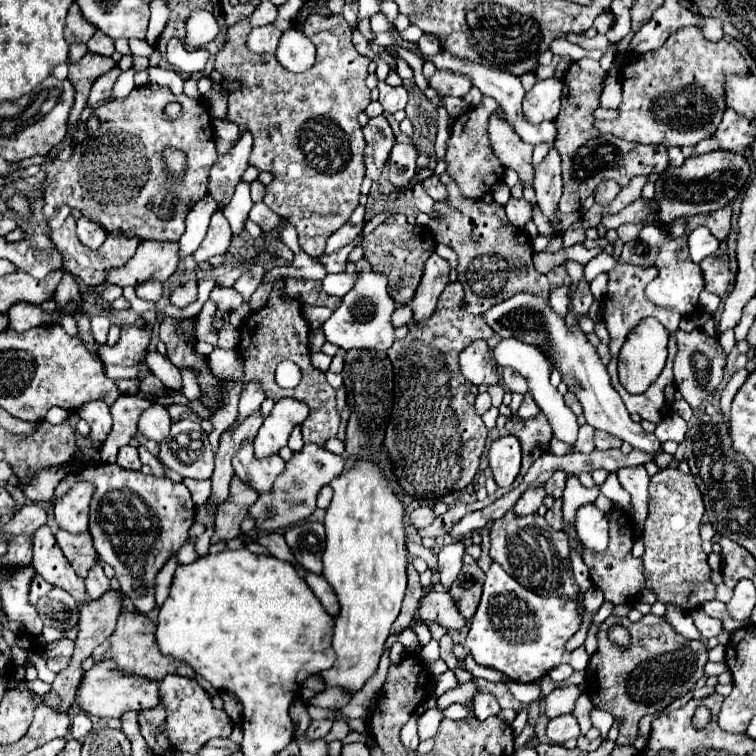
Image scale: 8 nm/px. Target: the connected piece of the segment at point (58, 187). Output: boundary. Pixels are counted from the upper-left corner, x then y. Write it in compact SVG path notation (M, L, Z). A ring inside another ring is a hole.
M149 83L135 87L123 101L101 103L93 109L93 115L101 121L99 129L77 145L67 161L53 159L45 169L47 177L53 179L43 193L45 217L51 217L61 203L67 203L71 209L79 209L87 219L101 223L107 231L121 229L141 239L179 241L185 231L187 213L207 195L209 169L217 161L213 125L207 107L189 99L185 93L173 95L169 87ZM171 101L181 105L181 117L175 121L163 119L163 109ZM165 147L185 151L185 177L169 177L169 171L163 165ZM167 191L175 191L179 203L173 219L161 221L157 211L161 209ZM149 203L155 207L149 209Z

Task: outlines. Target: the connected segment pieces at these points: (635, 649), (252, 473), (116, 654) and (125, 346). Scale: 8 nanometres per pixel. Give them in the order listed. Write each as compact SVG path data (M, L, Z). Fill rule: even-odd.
M645 615L641 621L633 623L627 617L609 617L601 623L599 629L599 649L591 657L587 667L589 695L597 709L609 711L615 719L621 721L619 727L619 745L633 745L639 737L639 719L657 713L671 705L675 699L689 693L695 683L705 675L707 647L701 641L685 639L679 635L663 617ZM613 625L623 625L631 635L631 645L621 649L609 641L609 629Z
M245 441L233 455L233 469L243 481L253 485L257 493L265 493L271 489L275 477L285 469L285 461L279 455L259 459L253 453L253 441Z
M121 613L121 617L117 617L117 627L115 633L109 637L111 649L107 653L107 659L115 659L119 669L123 673L137 673L141 677L153 679L153 681L161 681L165 675L169 673L177 673L177 675L187 675L193 677L195 673L183 673L187 669L187 665L183 661L177 661L173 657L165 657L163 653L159 653L157 643L155 643L155 623L141 613Z
M121 325L121 339L115 347L103 345L99 357L105 365L123 365L133 367L141 363L147 355L151 343L151 329L137 329L137 325Z

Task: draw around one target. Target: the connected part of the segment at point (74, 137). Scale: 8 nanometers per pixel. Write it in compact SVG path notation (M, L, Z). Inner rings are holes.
M85 53L79 61L69 63L69 81L75 89L75 103L73 109L69 113L69 121L67 121L67 135L71 139L71 145L81 143L83 133L77 129L79 119L83 109L87 107L87 97L89 97L89 89L93 85L93 81L107 73L111 67L115 65L115 61L111 57L103 57L103 55L95 55L95 53Z

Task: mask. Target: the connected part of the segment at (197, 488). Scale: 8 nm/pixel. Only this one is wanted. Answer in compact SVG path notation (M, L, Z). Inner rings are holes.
M183 479L183 483L185 483L185 487L191 491L195 505L203 505L203 503L209 499L209 495L211 495L211 481L209 481L209 479L207 479L207 481Z

